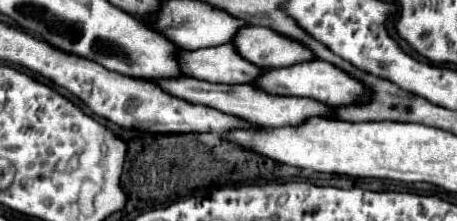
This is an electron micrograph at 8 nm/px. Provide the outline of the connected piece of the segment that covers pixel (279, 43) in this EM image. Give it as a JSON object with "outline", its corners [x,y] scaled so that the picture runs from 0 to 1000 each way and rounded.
{"outline":[[[538,118],[508,172],[508,208],[521,208],[534,262],[560,281],[560,299],[578,299],[578,317],[621,308],[683,262],[683,244],[652,190],[573,118]]]}

